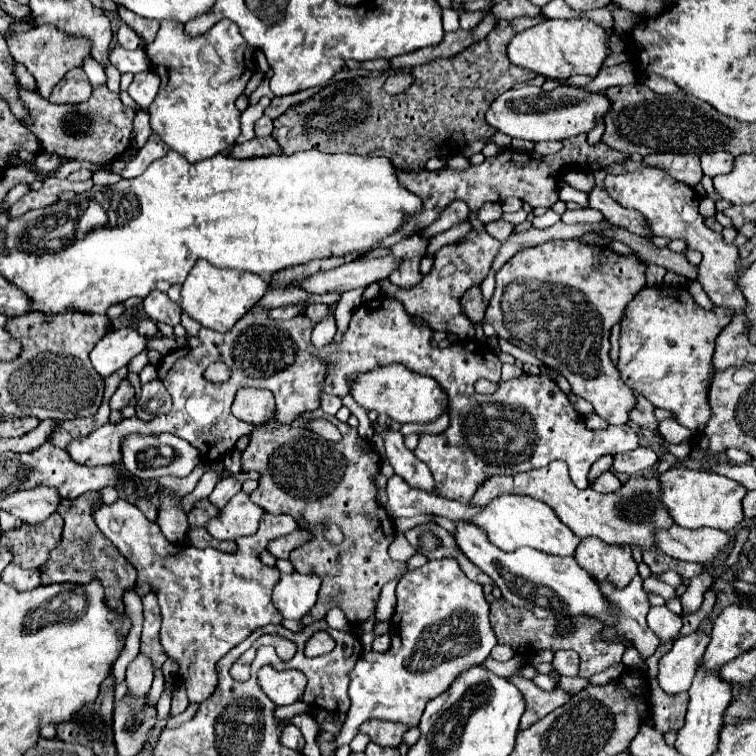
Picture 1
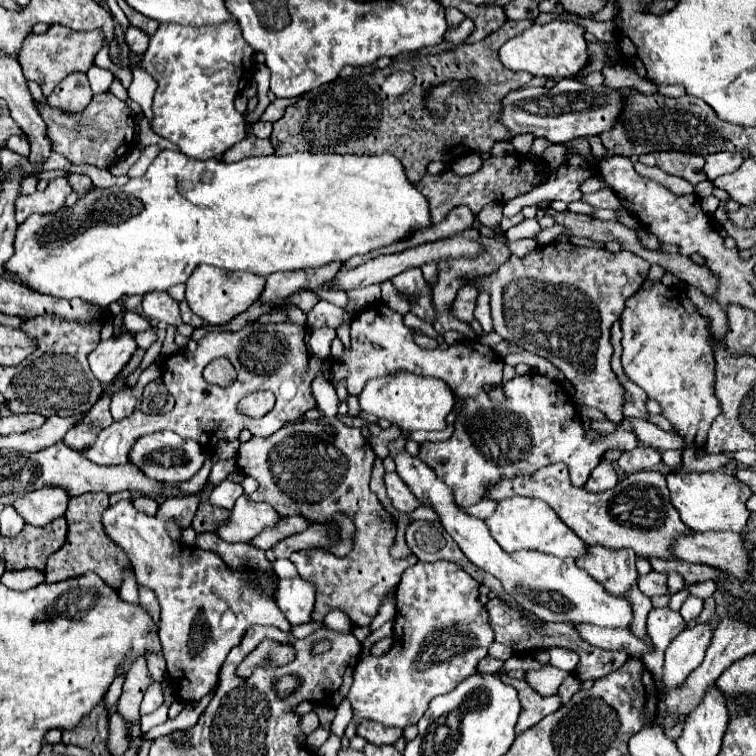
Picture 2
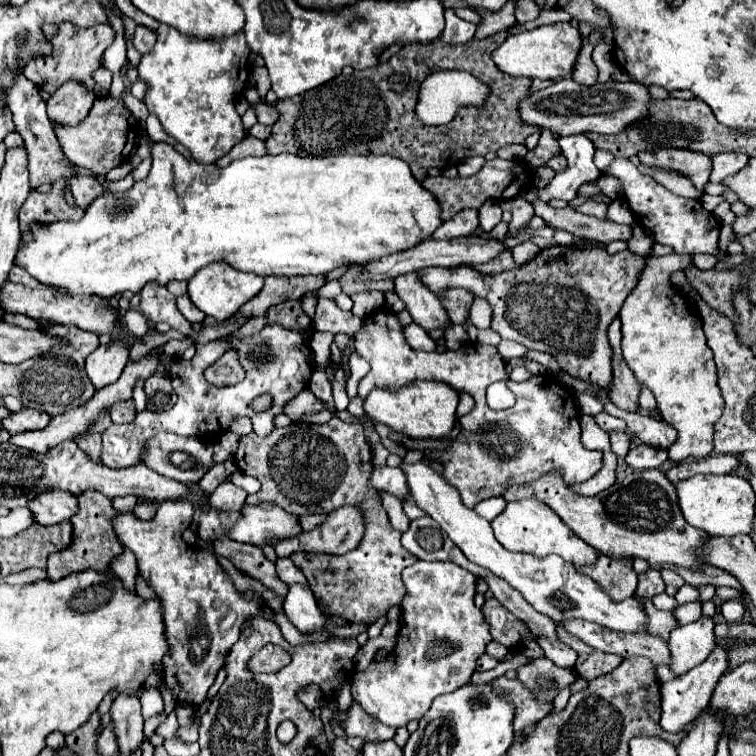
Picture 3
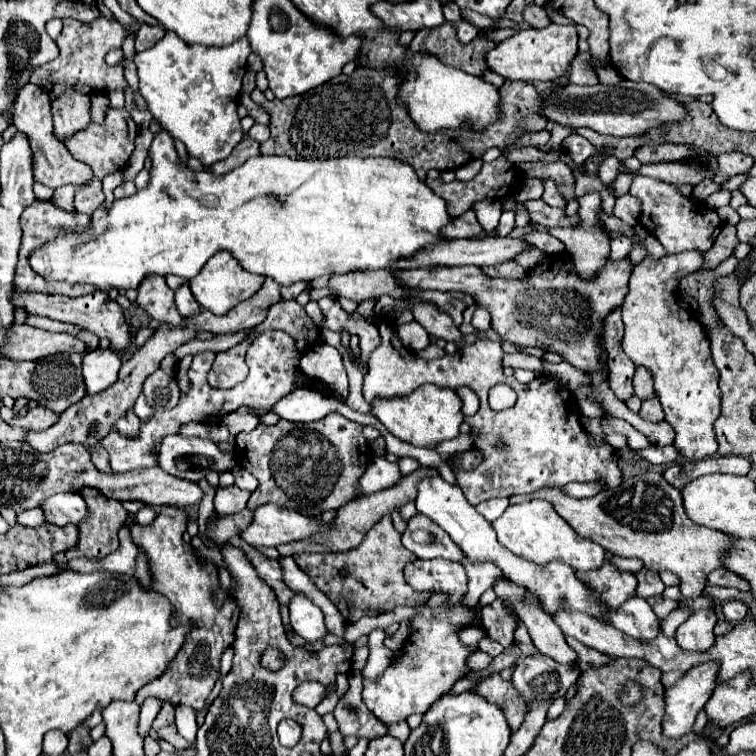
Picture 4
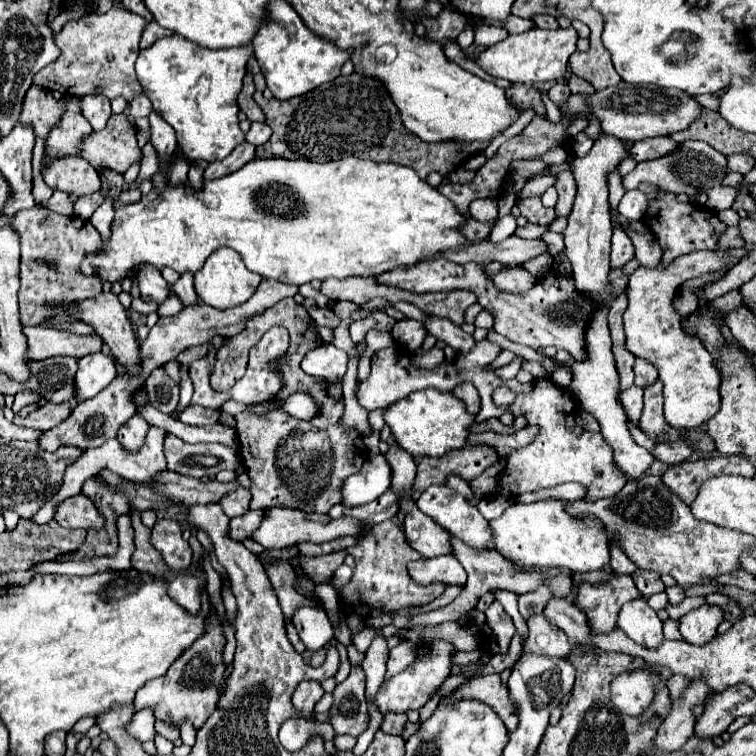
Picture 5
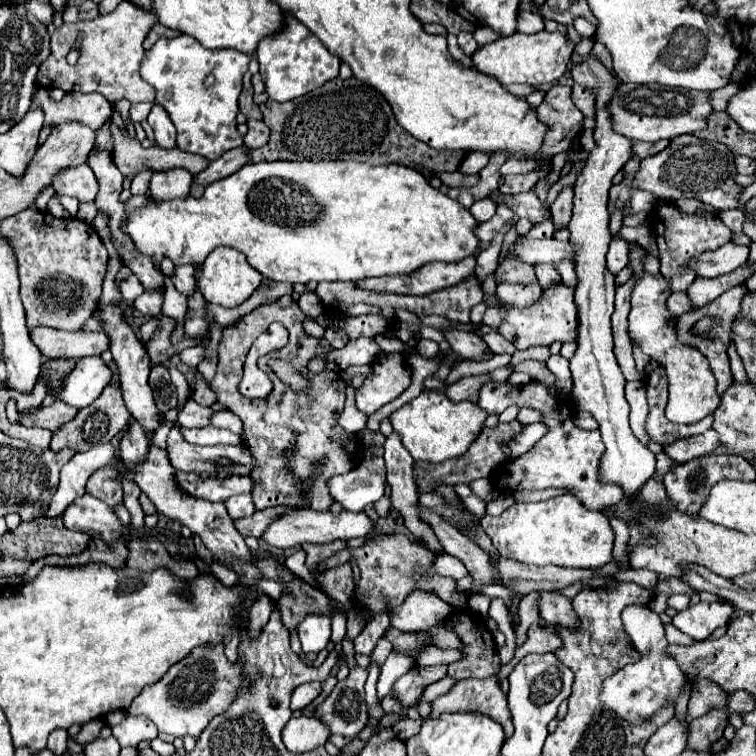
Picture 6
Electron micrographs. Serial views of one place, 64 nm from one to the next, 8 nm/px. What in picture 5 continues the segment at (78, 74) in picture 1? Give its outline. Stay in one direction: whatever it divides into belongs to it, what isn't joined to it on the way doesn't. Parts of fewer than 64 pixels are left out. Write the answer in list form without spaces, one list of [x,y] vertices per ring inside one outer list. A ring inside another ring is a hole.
[[[66,98],[66,104],[68,104],[68,114],[64,114],[64,120],[60,120],[46,138],[44,162],[52,162],[58,156],[60,158],[62,156],[82,158],[80,156],[80,148],[82,148],[80,144],[84,144],[84,140],[92,132],[92,126],[80,114],[74,98]]]

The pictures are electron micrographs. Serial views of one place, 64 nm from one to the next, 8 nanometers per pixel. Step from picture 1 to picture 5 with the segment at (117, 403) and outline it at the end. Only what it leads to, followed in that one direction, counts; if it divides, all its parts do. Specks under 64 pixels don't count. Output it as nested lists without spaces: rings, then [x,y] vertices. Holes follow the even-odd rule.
[[[134,414],[132,420],[128,420],[128,424],[124,424],[124,428],[118,432],[116,438],[120,440],[120,444],[122,444],[128,452],[130,452],[130,450],[138,452],[140,446],[144,444],[144,440],[146,440],[148,428],[150,428],[150,424],[148,424],[144,418],[140,418],[138,414]]]

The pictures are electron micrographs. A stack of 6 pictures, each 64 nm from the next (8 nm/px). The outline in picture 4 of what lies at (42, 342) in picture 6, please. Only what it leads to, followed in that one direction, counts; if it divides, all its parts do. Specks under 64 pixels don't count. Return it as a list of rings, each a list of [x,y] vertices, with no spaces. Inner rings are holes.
[[[14,324],[4,344],[4,356],[12,360],[40,360],[44,356],[86,352],[88,344],[70,334],[56,334],[26,324]]]

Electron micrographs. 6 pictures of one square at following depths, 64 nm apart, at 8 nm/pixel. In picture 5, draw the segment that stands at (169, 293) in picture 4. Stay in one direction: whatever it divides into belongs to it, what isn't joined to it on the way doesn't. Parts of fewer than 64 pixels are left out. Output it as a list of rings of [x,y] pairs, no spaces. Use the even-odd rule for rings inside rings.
[[[144,264],[138,268],[136,272],[136,282],[140,286],[140,296],[148,298],[148,300],[156,300],[158,304],[162,304],[168,296],[168,282],[162,278],[160,270]]]

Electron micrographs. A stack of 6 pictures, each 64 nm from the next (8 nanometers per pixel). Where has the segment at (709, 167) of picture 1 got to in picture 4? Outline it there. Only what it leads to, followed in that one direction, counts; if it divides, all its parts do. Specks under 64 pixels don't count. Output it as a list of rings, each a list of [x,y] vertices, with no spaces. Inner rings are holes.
[[[742,152],[720,154],[718,160],[720,160],[720,174],[724,178],[730,178],[730,176],[742,174],[742,172],[748,172],[752,168],[752,164],[754,164],[754,158],[748,156],[748,154],[742,154]]]

